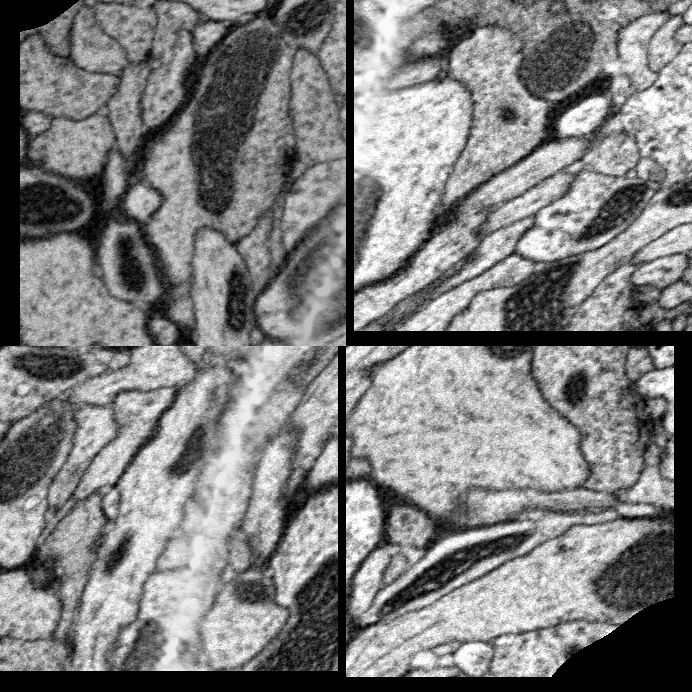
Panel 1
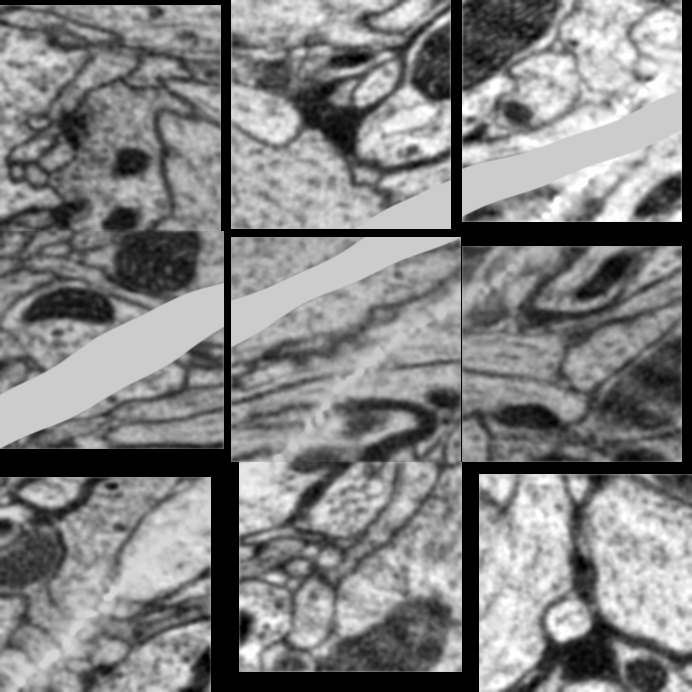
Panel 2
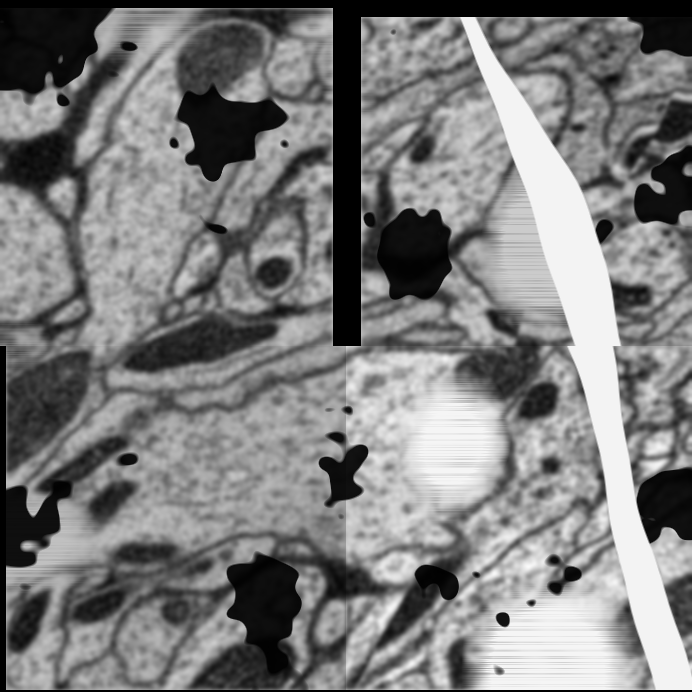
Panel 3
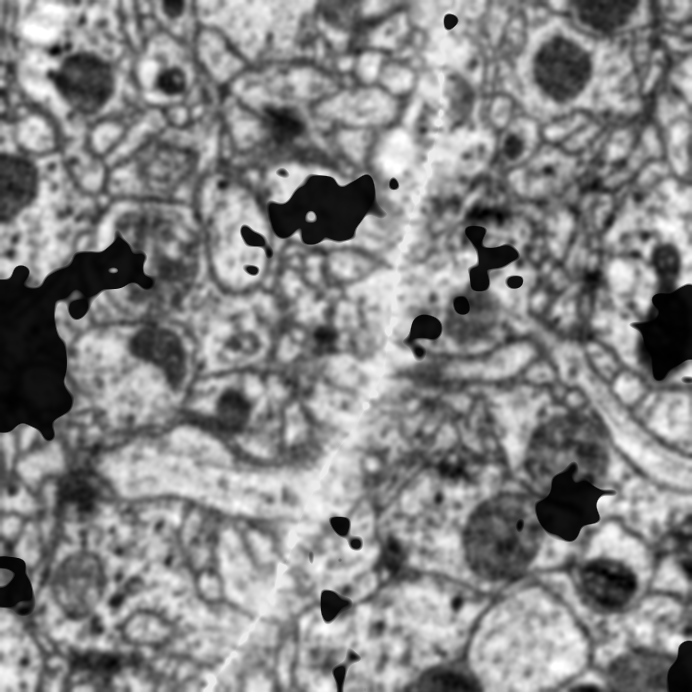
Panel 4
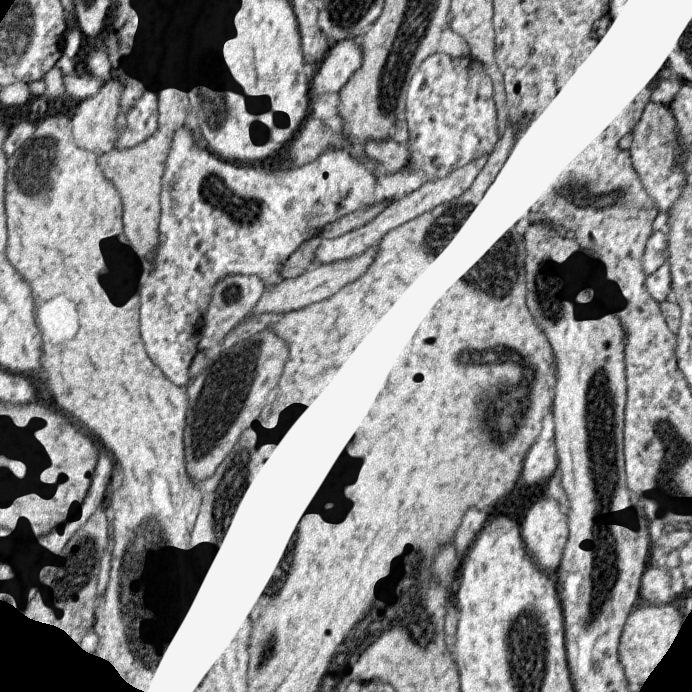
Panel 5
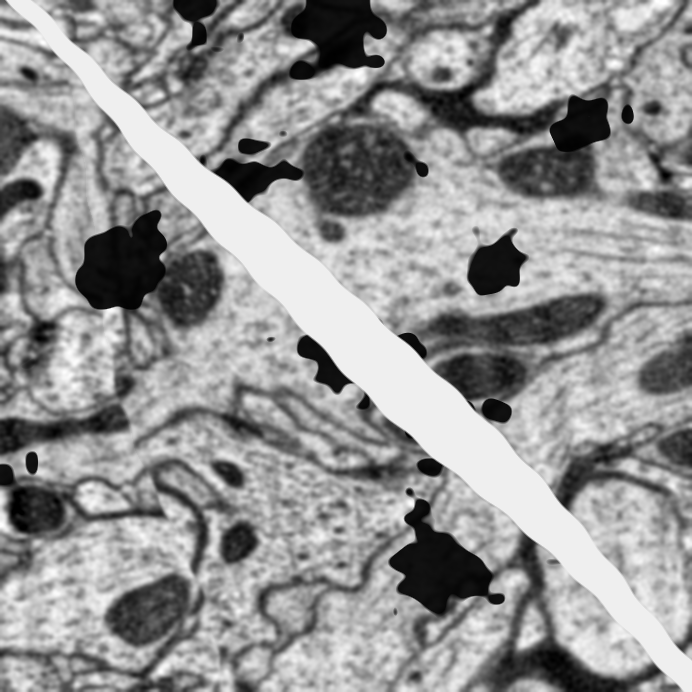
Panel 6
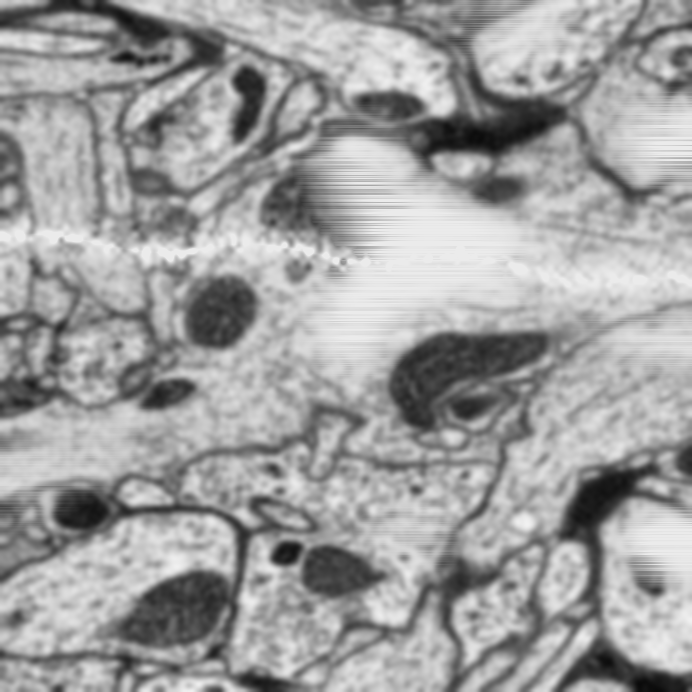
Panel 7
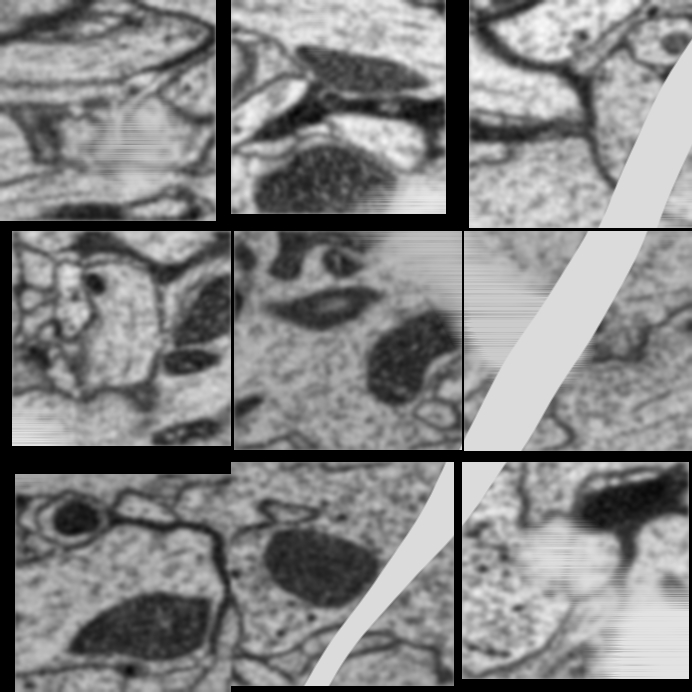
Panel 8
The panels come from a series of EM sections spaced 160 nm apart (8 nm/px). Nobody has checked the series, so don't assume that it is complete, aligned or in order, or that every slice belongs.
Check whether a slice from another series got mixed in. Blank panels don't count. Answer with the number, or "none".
4

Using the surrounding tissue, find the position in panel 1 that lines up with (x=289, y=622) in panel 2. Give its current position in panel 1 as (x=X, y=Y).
(x=319, y=50)

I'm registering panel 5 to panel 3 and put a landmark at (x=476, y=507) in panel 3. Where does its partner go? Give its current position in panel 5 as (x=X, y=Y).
(x=580, y=379)

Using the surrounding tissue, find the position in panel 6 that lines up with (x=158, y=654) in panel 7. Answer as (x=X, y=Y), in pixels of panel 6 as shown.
(x=109, y=667)

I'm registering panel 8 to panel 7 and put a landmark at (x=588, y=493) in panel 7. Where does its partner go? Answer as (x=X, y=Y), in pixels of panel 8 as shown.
(x=601, y=495)

